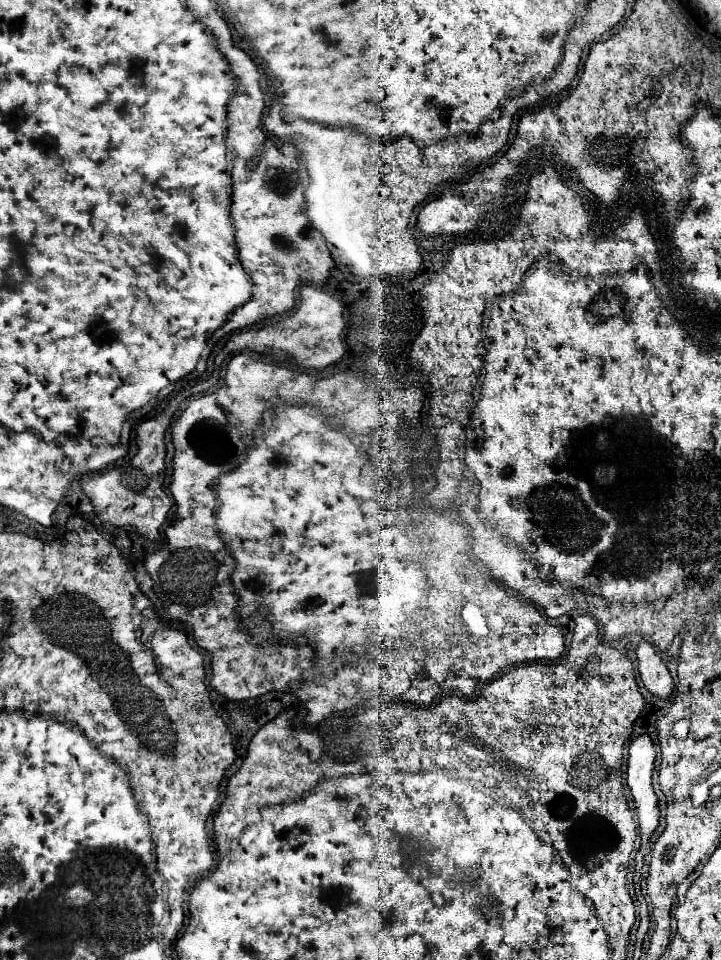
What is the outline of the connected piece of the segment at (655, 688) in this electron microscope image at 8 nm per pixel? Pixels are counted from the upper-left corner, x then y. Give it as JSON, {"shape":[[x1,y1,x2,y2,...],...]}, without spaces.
{"shape":[[642,642,636,654,638,654,638,672,646,690,654,694,656,698,666,700,674,690,674,682,662,658,656,654,654,646,648,642]]}

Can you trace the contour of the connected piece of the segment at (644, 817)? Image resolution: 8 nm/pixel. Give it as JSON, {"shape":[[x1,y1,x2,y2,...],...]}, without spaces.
{"shape":[[640,734,630,744,630,758,628,758,628,770,626,770,626,782,630,788,630,794,636,804,636,816,638,816,638,830,642,838,642,848,648,850,650,838,654,830,658,828,660,810,658,810,658,796,652,788,652,770,654,770,654,758,656,748,648,734]]}

